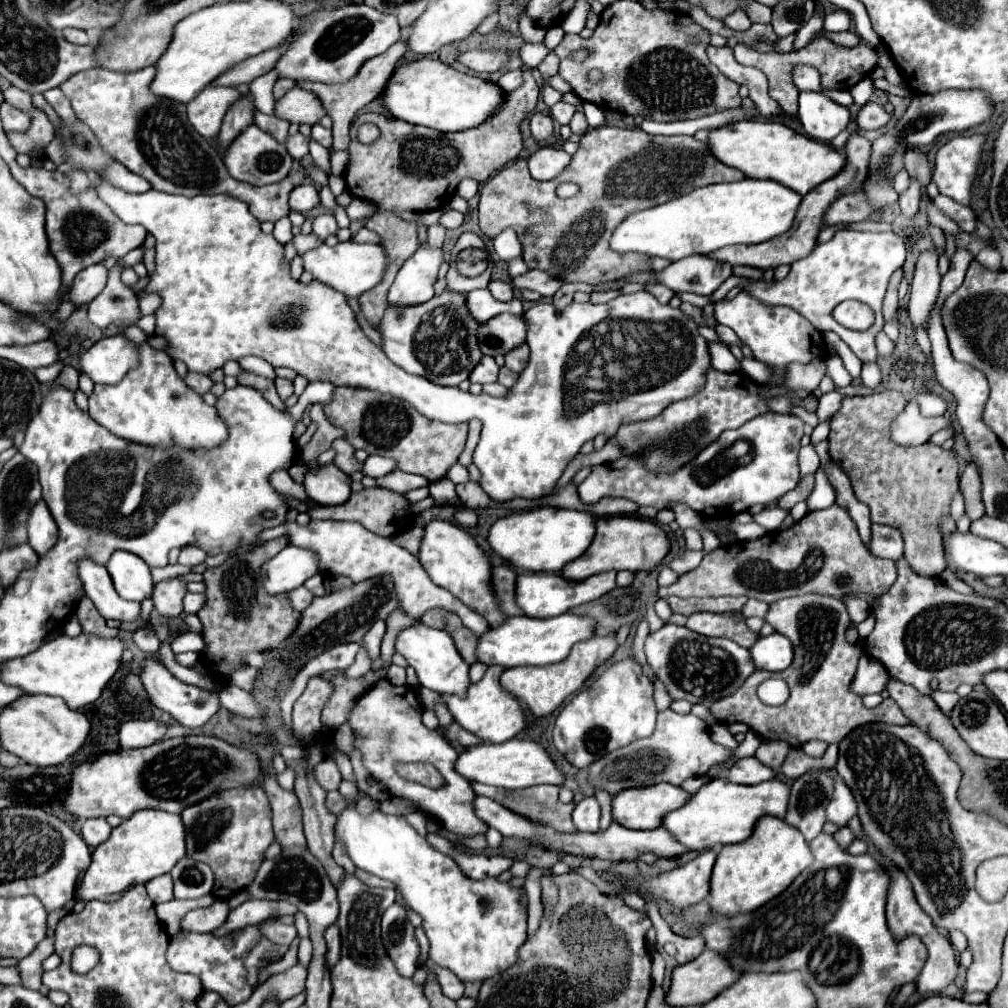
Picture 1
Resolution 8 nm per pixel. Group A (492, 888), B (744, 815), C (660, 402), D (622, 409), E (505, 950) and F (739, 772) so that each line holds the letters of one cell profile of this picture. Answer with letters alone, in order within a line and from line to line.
A E
B
C D
F

